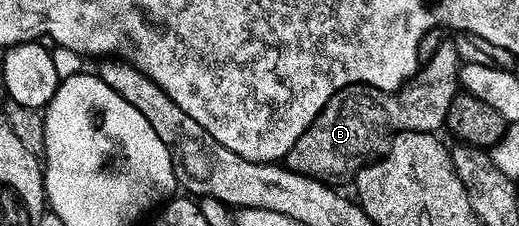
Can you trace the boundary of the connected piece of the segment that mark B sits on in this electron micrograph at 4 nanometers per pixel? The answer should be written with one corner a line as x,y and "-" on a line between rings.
441,39
434,56
417,71
414,82
399,89
398,94
367,86
352,86
336,93
331,100
324,101
323,110
288,151
287,167
326,182
333,179
331,176
351,177
364,167
379,140
387,141
398,132
439,133
448,119
450,102
458,94
461,65
455,42

